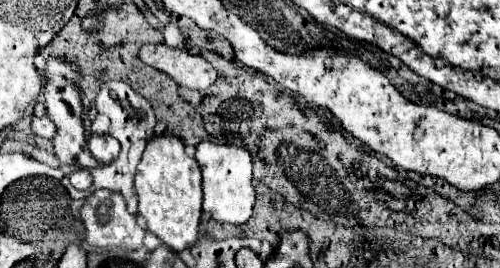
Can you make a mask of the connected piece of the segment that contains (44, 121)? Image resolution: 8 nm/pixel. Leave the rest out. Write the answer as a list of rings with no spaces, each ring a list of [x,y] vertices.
[[[32,117],[32,133],[40,135],[40,137],[46,137],[46,139],[52,139],[54,137],[54,123],[48,121],[48,117]]]

